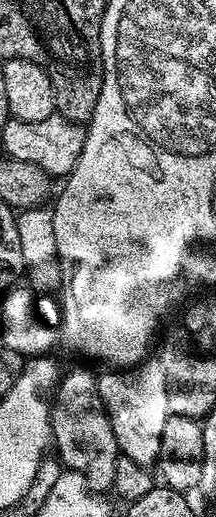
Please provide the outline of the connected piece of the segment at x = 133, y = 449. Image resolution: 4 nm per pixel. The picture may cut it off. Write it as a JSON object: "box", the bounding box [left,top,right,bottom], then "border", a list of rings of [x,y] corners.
{"box":[98,358,172,468],"border":[[[147,358],[125,370],[106,370],[98,376],[98,393],[106,407],[112,434],[116,434],[119,453],[145,468],[157,465],[160,434],[164,434],[164,422],[172,415],[161,359]]]}

